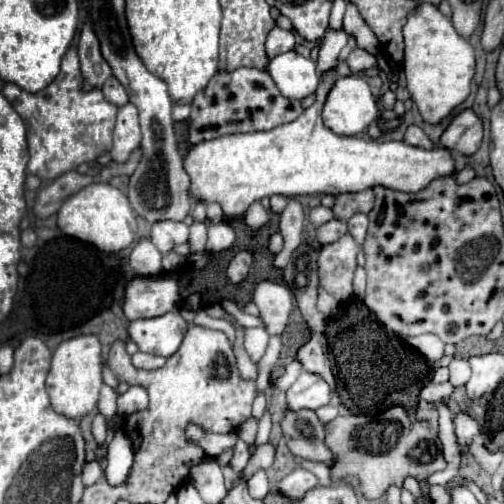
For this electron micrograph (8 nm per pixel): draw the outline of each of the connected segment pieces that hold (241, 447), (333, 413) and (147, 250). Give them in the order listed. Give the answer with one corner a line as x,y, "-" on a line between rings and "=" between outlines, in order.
238,440
236,448
234,448
234,456
232,456
232,466
244,470
246,464
248,464
248,458
250,458
250,454
248,454
248,446
246,446
242,440
=
326,404
326,406
318,408
316,414
318,414
318,418
326,424
326,422
330,422
330,420
334,420
334,418
338,416
338,406
336,406
336,404
=
142,238
130,254
130,268
136,276
156,276
162,272
162,254
150,240

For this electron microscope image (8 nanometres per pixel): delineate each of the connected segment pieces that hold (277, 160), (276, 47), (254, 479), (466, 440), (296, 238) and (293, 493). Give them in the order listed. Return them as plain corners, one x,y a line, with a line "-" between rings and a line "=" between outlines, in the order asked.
326,28
326,34
320,44
320,54
316,60
318,68
318,90
316,90
316,102
304,110
296,120
276,126
268,132
250,132
250,134
226,134
222,138
206,140
190,148
186,156
186,172
190,174
190,192
194,198
208,202
218,202
224,208
224,216
228,220
242,216
252,202
262,200
264,196
310,196
310,194
344,194
344,192
362,192
366,188
374,186
384,186
390,190
398,192
420,192
424,190
430,182
436,178
446,178
456,172
454,156
450,150
438,146
432,150
410,146
406,142
394,142
394,140
362,140
362,138
352,138
352,136
338,136
330,128
324,126
322,122
322,106
326,102
328,92
332,90
336,82
336,64
338,64
338,54
346,46
348,34
344,30
334,30
=
274,28
266,40
266,52
268,52
268,58
272,60
274,56
282,54
282,52
290,52
294,50
296,46
296,38
294,38
294,32
290,30
282,30
282,28
=
258,470
254,472
250,478
248,478
248,488
250,488
250,496
252,498
266,498
266,494
270,492
270,484
268,484
268,478
266,478
266,472
264,470
=
456,414
454,418
454,426
456,426
456,438
460,444
470,444
474,436
480,434
480,426
474,418
466,416
466,414
=
290,200
286,210
280,214
280,234
284,236
284,248
274,258
274,266
284,270
290,254
298,248
298,244
304,242
302,238
302,224
304,224
304,212
302,206
296,200
=
296,468
294,472
290,472
288,476
284,476
276,486
274,490
290,500
298,500
302,498
308,490
312,490
314,486
318,484
316,476
310,472
310,470
304,470
304,468

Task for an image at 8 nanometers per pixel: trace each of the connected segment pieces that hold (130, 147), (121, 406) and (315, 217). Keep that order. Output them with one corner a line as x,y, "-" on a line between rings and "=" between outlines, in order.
126,104
118,110
116,128
114,128
114,146
110,156
114,162
124,164
128,162
130,154
140,146
140,124
138,124
138,110
134,104
=
130,386
128,392
118,396
118,414
130,416
148,406
148,392
142,386
=
316,206
316,208
312,208
308,216
310,216
310,222
312,222
316,228
322,226
322,224
326,224
326,222
330,222
330,220
334,220
332,208
326,208
326,206

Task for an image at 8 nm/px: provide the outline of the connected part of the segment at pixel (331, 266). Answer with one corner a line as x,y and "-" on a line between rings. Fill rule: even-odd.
350,234
342,236
338,242
326,244
320,248
318,256
318,276
320,288
332,294
338,302
346,302
352,298
352,278
356,270
356,254
360,246
350,238

